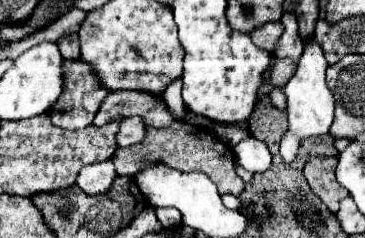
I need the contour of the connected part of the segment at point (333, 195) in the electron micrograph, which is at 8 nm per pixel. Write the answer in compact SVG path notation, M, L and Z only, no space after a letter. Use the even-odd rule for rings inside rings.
M315 156L305 166L305 178L311 190L327 204L331 212L339 210L339 202L347 196L347 190L335 180L335 156Z

